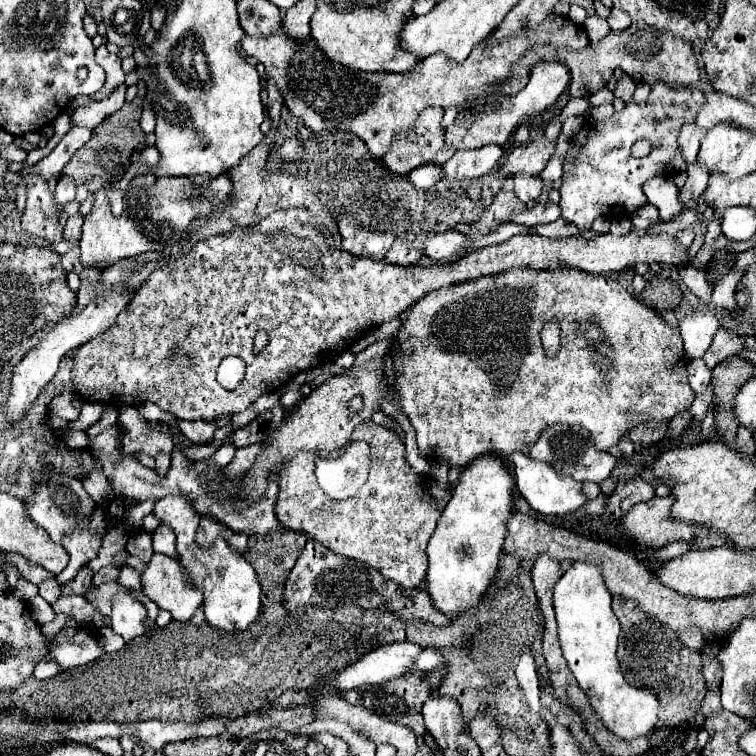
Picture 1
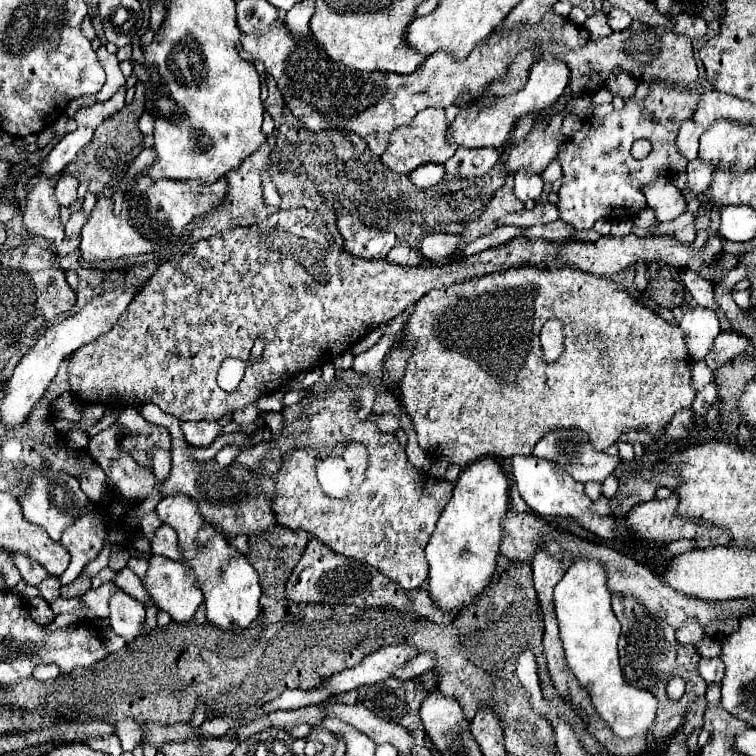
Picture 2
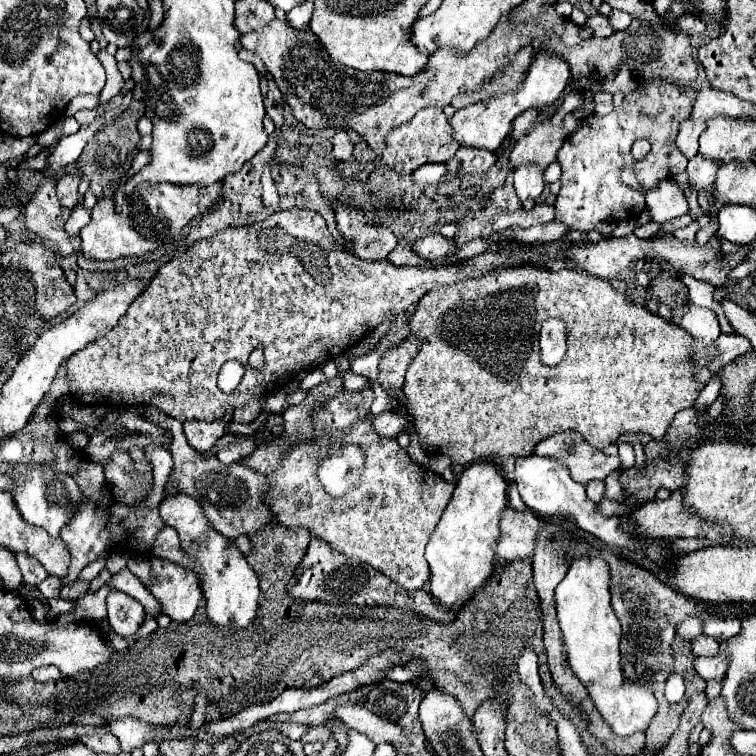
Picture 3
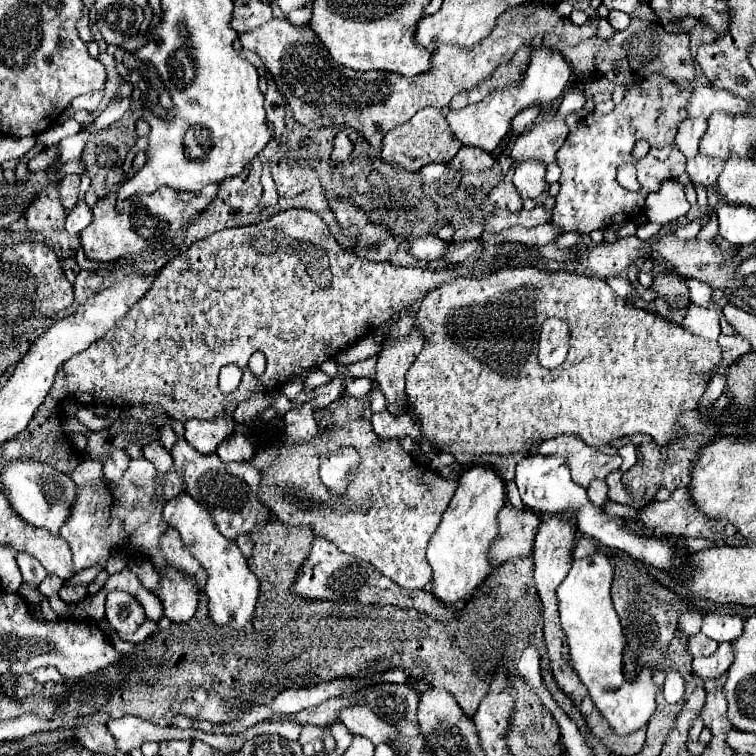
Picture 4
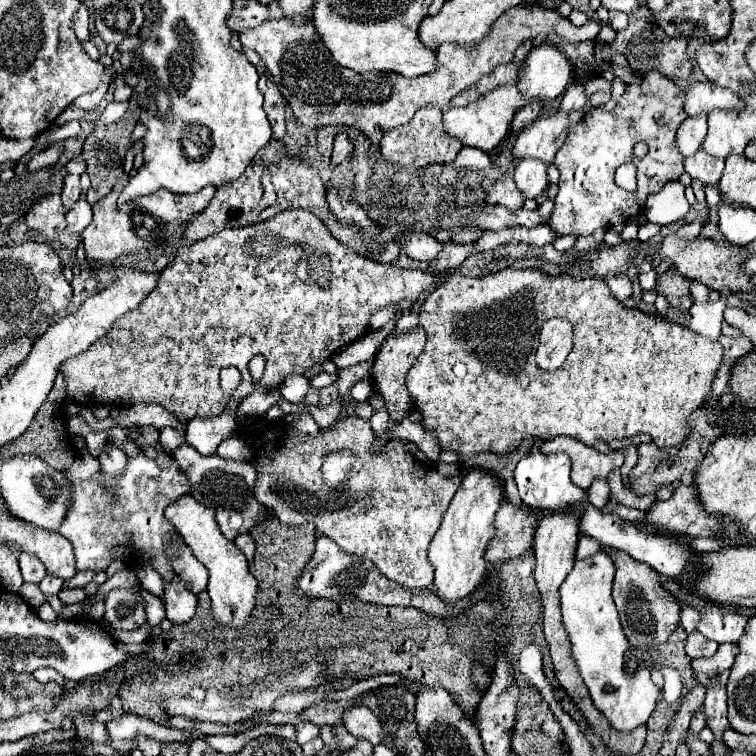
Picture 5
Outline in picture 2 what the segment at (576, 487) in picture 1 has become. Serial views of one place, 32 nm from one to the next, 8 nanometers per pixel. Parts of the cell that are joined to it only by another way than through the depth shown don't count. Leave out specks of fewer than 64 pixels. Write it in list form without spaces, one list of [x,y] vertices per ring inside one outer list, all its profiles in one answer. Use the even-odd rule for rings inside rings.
[[[512,456],[512,466],[514,466],[514,480],[520,490],[520,496],[532,508],[532,512],[538,512],[540,516],[562,516],[562,518],[572,516],[580,522],[582,528],[594,532],[602,540],[612,542],[616,538],[614,518],[592,514],[592,510],[590,510],[592,502],[584,494],[584,484],[576,482],[570,474],[566,474],[564,468],[556,466],[554,462],[534,458],[534,456]]]

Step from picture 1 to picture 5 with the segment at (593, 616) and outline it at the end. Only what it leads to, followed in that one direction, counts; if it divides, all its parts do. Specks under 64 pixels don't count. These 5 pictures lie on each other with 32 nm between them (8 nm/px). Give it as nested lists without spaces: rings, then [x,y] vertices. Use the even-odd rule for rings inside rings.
[[[596,552],[590,558],[576,560],[572,572],[562,582],[560,610],[562,624],[568,632],[572,644],[572,658],[578,672],[588,686],[592,702],[608,718],[610,726],[618,732],[630,732],[644,726],[656,708],[660,688],[650,680],[650,672],[628,674],[624,670],[624,652],[628,650],[628,640],[624,636],[614,600],[612,600],[612,580],[614,562],[606,552]]]

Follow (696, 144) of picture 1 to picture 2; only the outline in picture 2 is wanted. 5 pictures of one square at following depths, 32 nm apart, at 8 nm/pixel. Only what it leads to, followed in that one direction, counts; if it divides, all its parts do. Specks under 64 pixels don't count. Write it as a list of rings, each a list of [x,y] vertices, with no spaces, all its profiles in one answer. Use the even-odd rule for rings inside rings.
[[[692,120],[682,122],[682,128],[678,132],[678,148],[688,162],[698,156],[698,140],[700,140],[702,132],[704,132],[704,128],[698,126],[696,122],[692,122]]]

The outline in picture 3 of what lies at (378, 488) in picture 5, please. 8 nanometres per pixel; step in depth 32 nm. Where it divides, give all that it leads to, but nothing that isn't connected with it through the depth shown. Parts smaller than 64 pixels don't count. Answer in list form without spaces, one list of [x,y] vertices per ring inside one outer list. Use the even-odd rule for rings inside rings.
[[[358,420],[358,422],[352,426],[350,434],[342,438],[342,442],[352,442],[352,444],[340,446],[336,452],[330,452],[330,454],[322,456],[320,460],[318,460],[318,456],[320,456],[320,444],[298,444],[298,448],[290,448],[288,456],[282,456],[282,464],[284,464],[284,466],[278,466],[274,474],[268,474],[272,488],[266,492],[266,502],[270,504],[270,510],[274,512],[276,522],[280,522],[280,524],[284,524],[284,526],[288,526],[288,528],[308,528],[310,534],[314,534],[316,538],[322,538],[324,542],[328,542],[330,546],[334,546],[338,552],[342,552],[342,554],[346,554],[346,556],[350,556],[350,558],[358,558],[358,560],[368,562],[368,564],[374,566],[378,572],[382,572],[384,576],[388,576],[388,578],[394,580],[396,584],[400,584],[404,590],[422,588],[422,586],[430,580],[430,568],[428,568],[428,562],[426,562],[426,558],[424,558],[424,548],[426,548],[426,544],[428,544],[428,540],[430,540],[430,536],[432,536],[432,532],[434,532],[434,528],[436,528],[436,524],[438,524],[438,520],[440,520],[440,516],[442,516],[446,504],[448,504],[448,500],[450,500],[450,496],[452,496],[454,484],[452,484],[452,482],[446,482],[444,478],[440,478],[440,476],[436,476],[436,474],[432,474],[430,470],[424,472],[424,468],[416,466],[416,464],[408,458],[406,450],[400,448],[398,440],[396,440],[396,438],[382,438],[382,436],[378,436],[378,434],[374,432],[374,426],[372,426],[370,420]],[[356,444],[358,444],[358,446],[356,446]],[[362,450],[366,452],[366,468],[364,468],[364,452],[362,452]],[[404,464],[408,464],[410,470],[398,470],[400,466],[404,468]],[[316,468],[318,468],[318,476],[316,476]],[[356,474],[360,476],[356,476]],[[424,478],[426,478],[426,480],[424,480]],[[318,480],[320,480],[320,482],[318,482]],[[342,481],[358,481],[358,483],[356,484],[356,488],[352,488],[354,484],[350,484],[350,486],[338,484],[338,482]],[[322,486],[324,486],[324,488],[322,488]],[[350,488],[352,488],[352,490],[350,490]],[[324,490],[326,490],[328,494],[326,494]],[[348,490],[350,490],[350,494],[348,494],[346,498],[340,498],[340,496],[344,496]],[[332,496],[334,496],[334,498],[332,498]]]

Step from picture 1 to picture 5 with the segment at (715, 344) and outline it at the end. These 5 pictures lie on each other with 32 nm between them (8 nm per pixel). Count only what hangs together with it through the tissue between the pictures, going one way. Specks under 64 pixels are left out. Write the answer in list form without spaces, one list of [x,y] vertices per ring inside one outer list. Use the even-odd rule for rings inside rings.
[[[720,336],[718,342],[722,344],[726,360],[738,360],[752,350],[752,342],[746,336]]]

